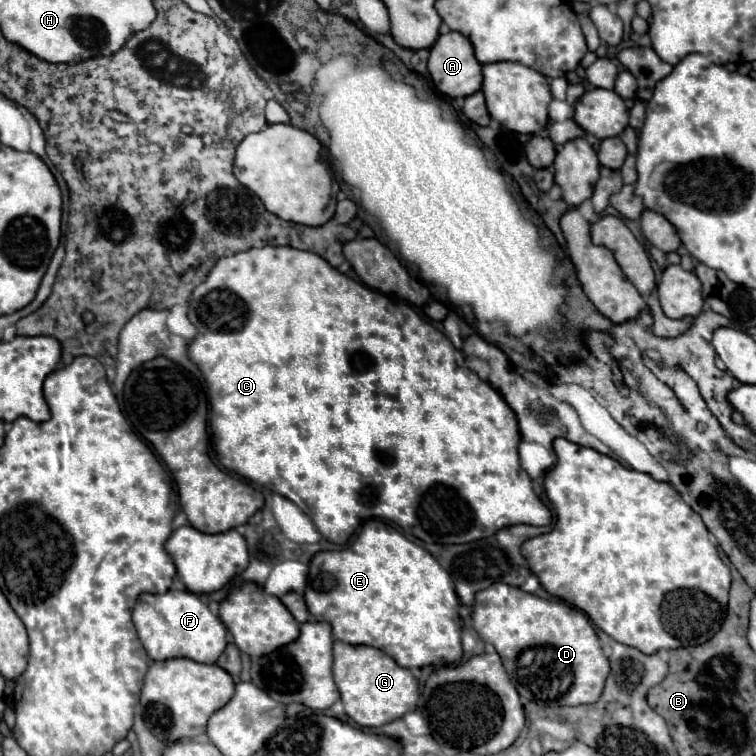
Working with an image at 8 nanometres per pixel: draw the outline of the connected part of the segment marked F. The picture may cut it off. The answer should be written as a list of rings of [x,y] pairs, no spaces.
[[[190,591],[142,593],[134,607],[134,625],[152,661],[186,657],[198,663],[216,663],[226,647],[226,627],[208,605]]]

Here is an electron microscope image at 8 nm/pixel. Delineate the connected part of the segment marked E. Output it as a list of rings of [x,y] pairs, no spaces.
[[[379,520],[365,521],[358,539],[350,547],[340,551],[320,551],[312,557],[304,599],[312,617],[324,619],[332,625],[336,639],[350,645],[376,647],[400,667],[452,665],[462,659],[460,601],[448,571],[444,571],[428,551]]]

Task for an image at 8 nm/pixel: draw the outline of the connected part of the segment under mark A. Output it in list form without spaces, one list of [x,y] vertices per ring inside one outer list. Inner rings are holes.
[[[448,31],[434,41],[428,57],[428,73],[436,89],[448,97],[468,97],[482,87],[482,65],[474,57],[472,43],[458,31]]]

